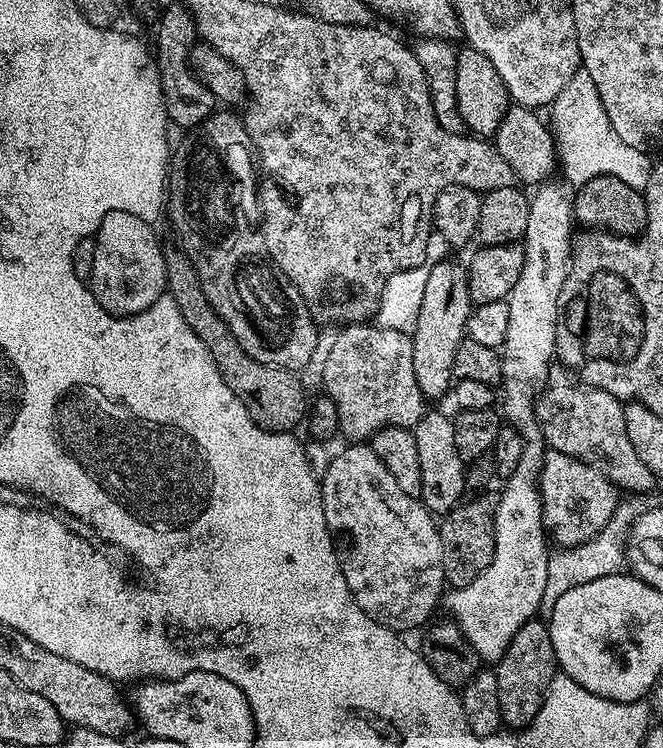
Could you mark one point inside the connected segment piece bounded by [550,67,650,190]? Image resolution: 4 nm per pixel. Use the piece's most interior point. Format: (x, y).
(587, 147)

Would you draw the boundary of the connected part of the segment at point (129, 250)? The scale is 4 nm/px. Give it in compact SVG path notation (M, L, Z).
M129 211L106 214L95 235L94 260L89 288L108 313L117 318L132 318L161 299L167 285L163 245L159 244L153 225Z

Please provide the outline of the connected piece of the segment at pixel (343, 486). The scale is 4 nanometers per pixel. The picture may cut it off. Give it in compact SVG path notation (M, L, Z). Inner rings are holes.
M352 442L347 446L349 448L342 449L329 462L320 480L326 526L336 545L336 557L342 566L346 586L350 594L354 594L358 606L366 610L368 617L386 625L393 632L404 634L407 628L423 629L433 619L432 611L436 604L438 608L446 592L437 517L428 511L420 499L405 494L398 487L394 474L386 470L382 458L374 454L371 446L364 442Z

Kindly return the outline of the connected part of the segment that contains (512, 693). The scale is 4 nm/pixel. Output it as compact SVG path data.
M540 618L528 620L518 634L514 634L510 646L506 646L506 654L495 661L494 671L501 721L512 730L528 727L530 722L534 722L538 710L542 710L544 695L550 682L558 675L554 642L548 633L547 623Z

